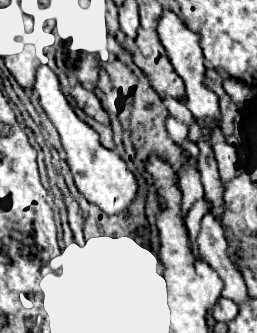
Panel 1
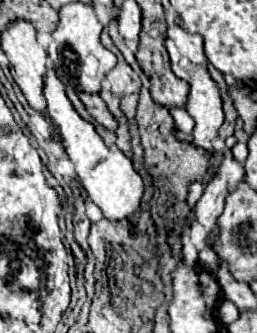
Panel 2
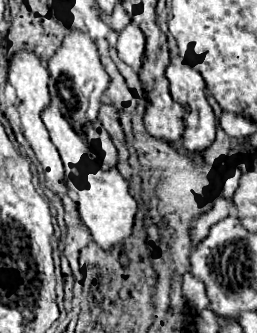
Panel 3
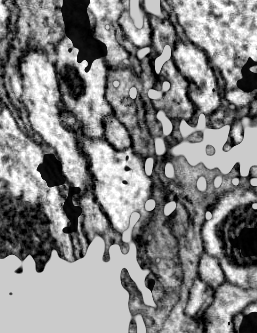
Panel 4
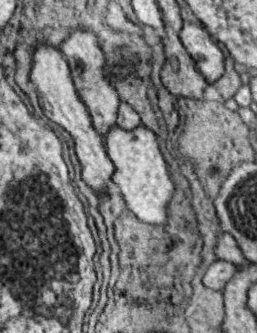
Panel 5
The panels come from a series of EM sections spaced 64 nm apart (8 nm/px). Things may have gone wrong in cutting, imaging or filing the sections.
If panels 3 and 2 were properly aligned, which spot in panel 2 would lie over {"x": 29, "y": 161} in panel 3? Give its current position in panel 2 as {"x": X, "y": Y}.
{"x": 38, "y": 145}

